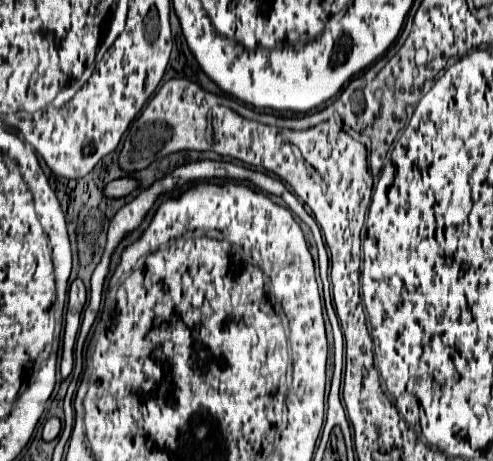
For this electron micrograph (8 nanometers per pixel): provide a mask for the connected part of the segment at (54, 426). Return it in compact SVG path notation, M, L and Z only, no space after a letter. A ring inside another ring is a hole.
M47 418L45 424L43 424L43 432L41 432L43 440L49 442L49 440L53 440L59 432L61 432L61 420L59 420L59 418Z

